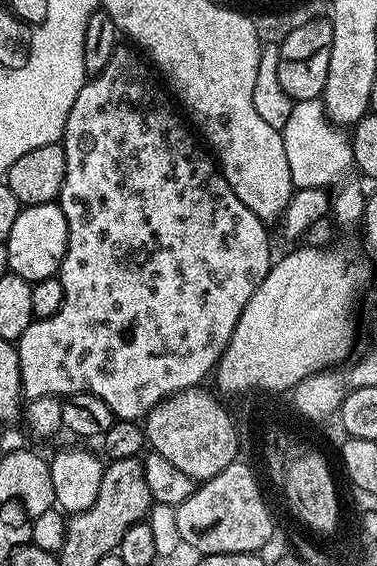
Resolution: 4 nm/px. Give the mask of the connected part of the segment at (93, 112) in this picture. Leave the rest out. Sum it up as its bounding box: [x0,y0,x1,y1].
[18,44,274,422]

